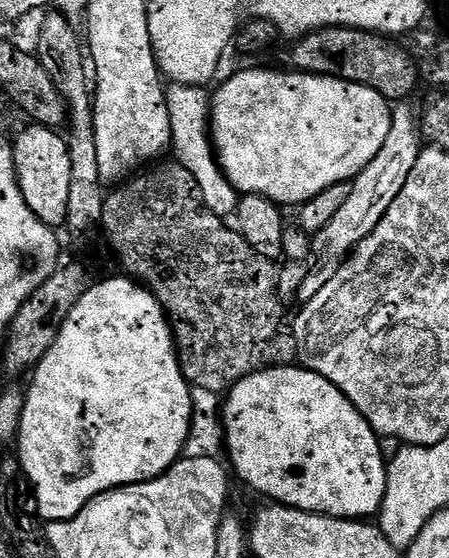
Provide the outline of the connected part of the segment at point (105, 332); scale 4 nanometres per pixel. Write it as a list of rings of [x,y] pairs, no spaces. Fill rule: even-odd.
[[[118,275],[119,277],[111,277],[108,281],[96,280],[89,289],[81,295],[80,301],[73,307],[68,313],[68,317],[63,320],[59,326],[59,334],[57,335],[53,347],[49,347],[49,351],[41,359],[41,363],[36,365],[33,370],[33,376],[30,378],[31,386],[25,389],[25,396],[23,399],[23,413],[19,417],[19,436],[17,438],[17,456],[20,463],[23,465],[24,475],[30,482],[30,486],[34,492],[34,497],[39,504],[38,516],[42,518],[44,522],[50,523],[53,521],[68,521],[77,516],[84,507],[87,506],[97,495],[109,492],[110,489],[122,489],[124,485],[138,485],[141,481],[151,481],[154,477],[160,477],[161,474],[166,473],[169,466],[174,465],[176,461],[180,460],[184,456],[184,449],[186,447],[186,439],[190,433],[191,427],[191,388],[192,386],[187,384],[185,378],[183,378],[183,372],[179,366],[179,355],[175,347],[175,335],[171,331],[171,323],[167,319],[167,314],[159,305],[159,300],[148,291],[145,285],[139,284],[138,281],[126,276]]]

